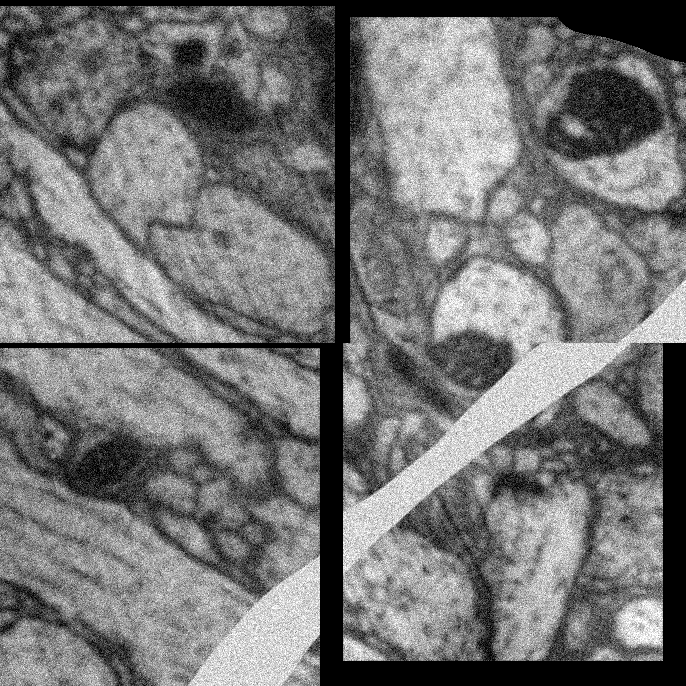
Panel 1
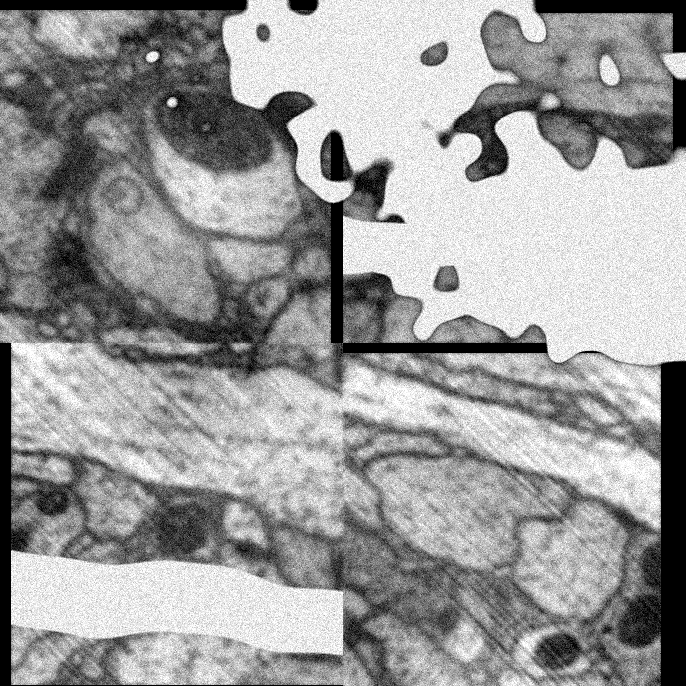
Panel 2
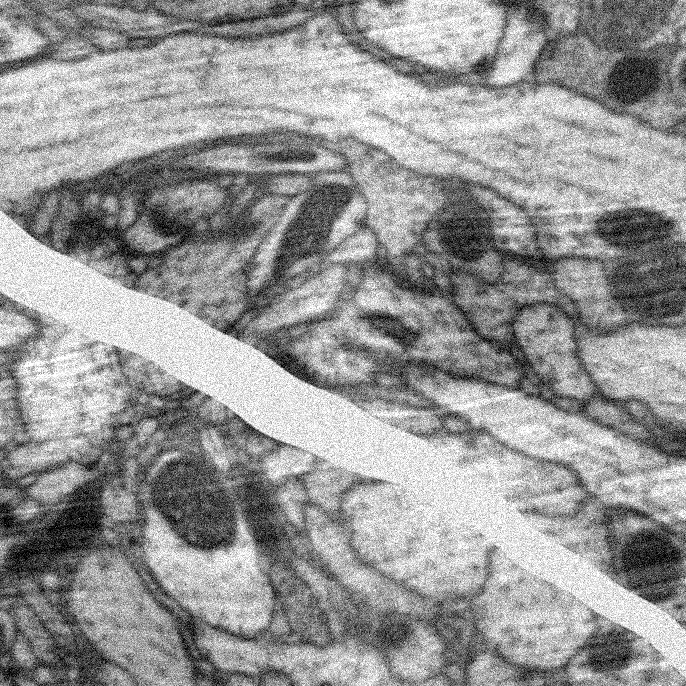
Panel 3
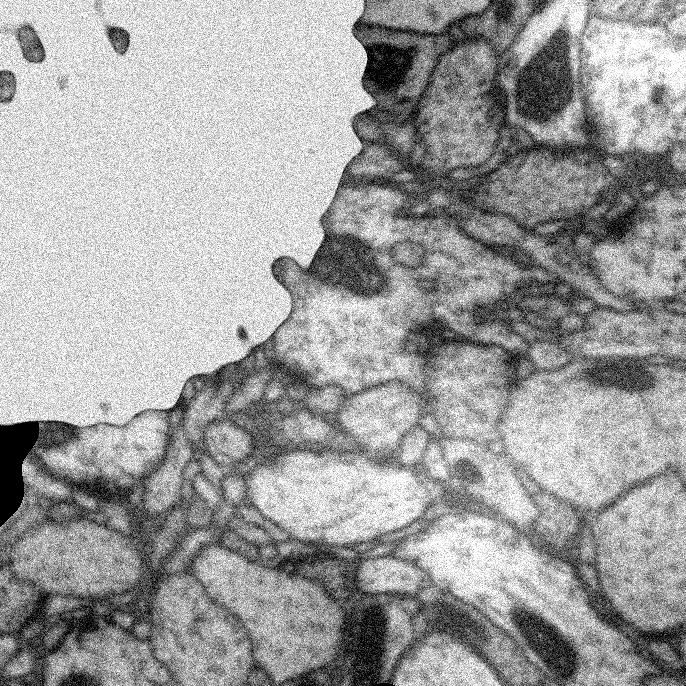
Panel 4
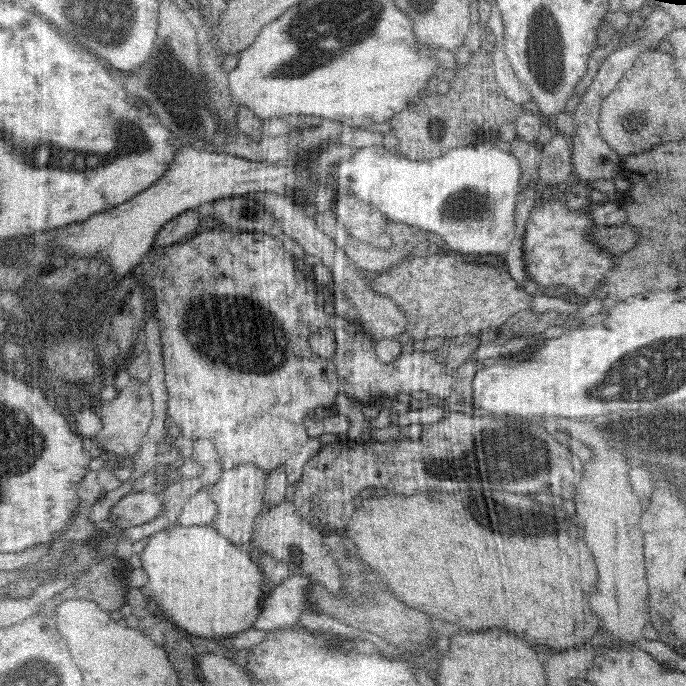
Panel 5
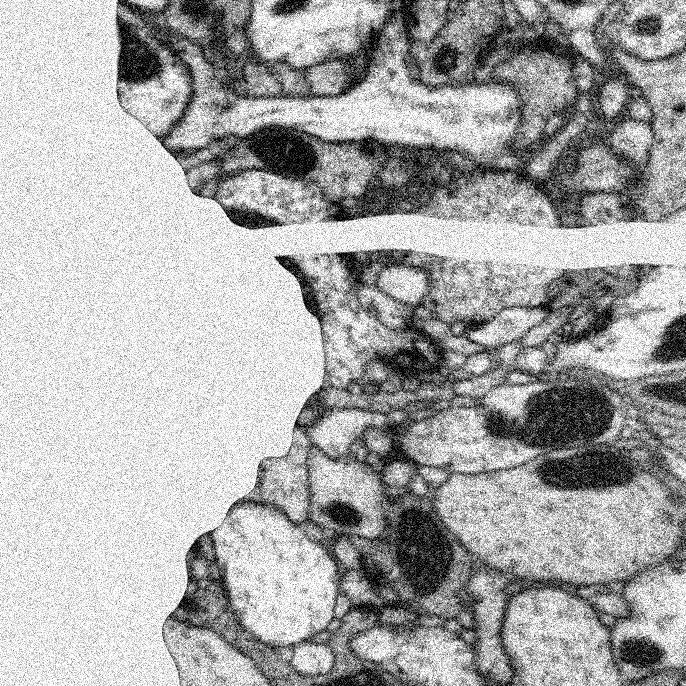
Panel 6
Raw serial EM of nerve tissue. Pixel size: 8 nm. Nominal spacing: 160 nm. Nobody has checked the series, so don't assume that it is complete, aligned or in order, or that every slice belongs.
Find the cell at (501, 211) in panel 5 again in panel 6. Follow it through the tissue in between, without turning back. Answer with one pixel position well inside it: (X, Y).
(388, 106)

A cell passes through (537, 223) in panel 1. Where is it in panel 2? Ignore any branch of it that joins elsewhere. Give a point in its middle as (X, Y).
(245, 261)

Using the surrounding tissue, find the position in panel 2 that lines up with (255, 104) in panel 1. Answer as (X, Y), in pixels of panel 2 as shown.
(479, 632)

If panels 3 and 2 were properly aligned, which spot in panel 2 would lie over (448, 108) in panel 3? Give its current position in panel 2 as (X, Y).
(163, 399)

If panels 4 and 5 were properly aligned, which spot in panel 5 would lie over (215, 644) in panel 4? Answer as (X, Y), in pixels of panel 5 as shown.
(51, 678)

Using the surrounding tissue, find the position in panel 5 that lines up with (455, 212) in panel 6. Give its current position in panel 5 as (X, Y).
(430, 276)

